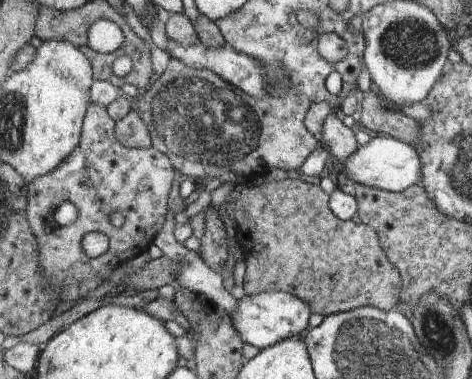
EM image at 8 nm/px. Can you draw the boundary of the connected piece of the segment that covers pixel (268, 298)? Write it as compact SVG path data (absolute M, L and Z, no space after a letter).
M270 290L258 295L245 295L241 300L232 303L238 305L236 311L230 314L236 331L242 335L246 344L260 350L274 347L284 339L304 335L310 323L310 315L313 314L312 309L302 299L283 291Z

